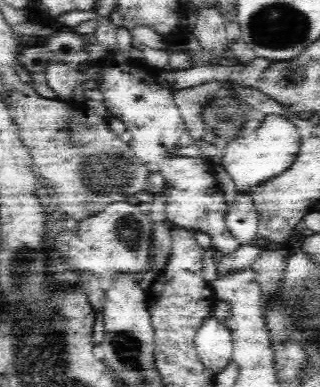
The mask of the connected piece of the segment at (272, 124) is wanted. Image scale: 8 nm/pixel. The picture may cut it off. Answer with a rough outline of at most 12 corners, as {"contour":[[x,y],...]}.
{"contour":[[267,115],[221,145],[221,167],[241,195],[293,167],[297,127]]}

